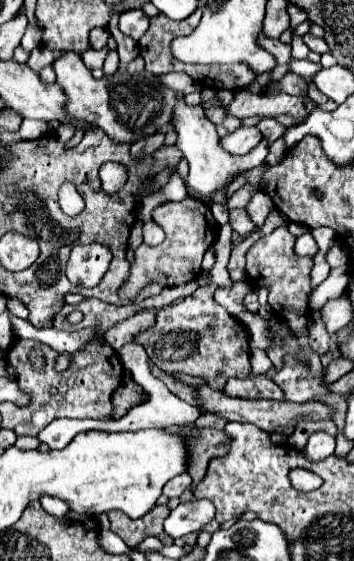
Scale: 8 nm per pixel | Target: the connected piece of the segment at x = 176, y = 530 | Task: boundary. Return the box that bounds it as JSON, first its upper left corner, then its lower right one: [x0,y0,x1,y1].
[165,498,215,538]

